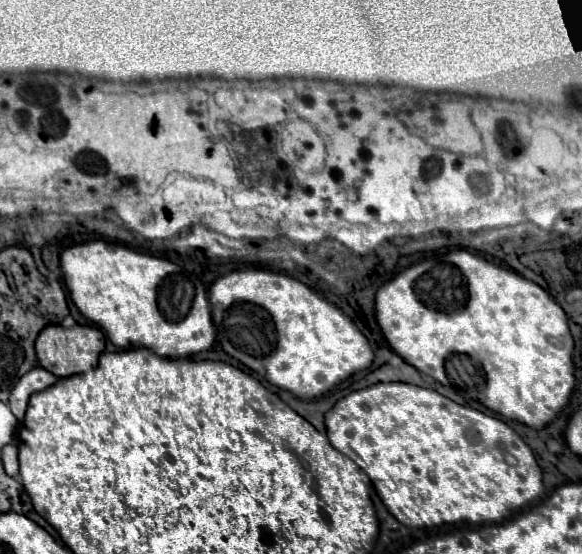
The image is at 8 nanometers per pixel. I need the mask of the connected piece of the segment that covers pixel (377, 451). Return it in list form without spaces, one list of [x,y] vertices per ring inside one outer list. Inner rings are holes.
[[[375,383],[371,387],[359,389],[349,393],[347,397],[339,399],[327,413],[325,413],[325,427],[327,427],[327,439],[329,443],[341,451],[343,455],[347,455],[349,459],[353,459],[357,466],[367,473],[367,477],[371,479],[377,495],[381,497],[381,501],[385,503],[385,507],[389,509],[389,513],[403,525],[407,527],[435,527],[441,523],[455,523],[455,521],[469,521],[473,525],[483,525],[483,523],[501,523],[503,519],[507,519],[515,509],[525,507],[527,503],[533,503],[535,499],[539,499],[543,495],[543,481],[541,481],[541,469],[531,453],[531,449],[523,443],[523,439],[511,429],[507,427],[503,421],[489,417],[477,409],[459,405],[447,397],[443,397],[441,393],[433,391],[433,389],[423,389],[417,385],[409,385],[409,383]],[[505,455],[511,455],[515,459],[515,463],[507,463]]]

